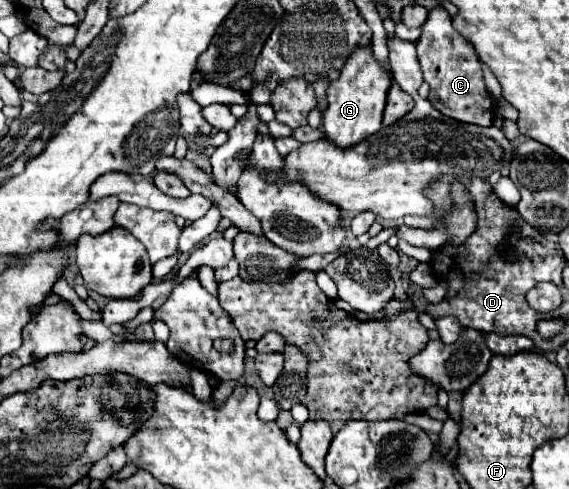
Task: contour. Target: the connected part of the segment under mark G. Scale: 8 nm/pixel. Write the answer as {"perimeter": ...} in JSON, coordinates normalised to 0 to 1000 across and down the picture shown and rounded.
{"perimeter":[[[647,98],[626,102],[626,110],[619,110],[619,119],[612,119],[605,139],[598,143],[598,160],[591,168],[580,168],[576,176],[576,221],[566,237],[573,274],[569,282],[576,282],[576,290],[591,290],[591,299],[608,307],[612,299],[626,299],[626,290],[661,274],[671,262],[671,225],[689,164],[685,155],[689,151],[657,123]]]}

